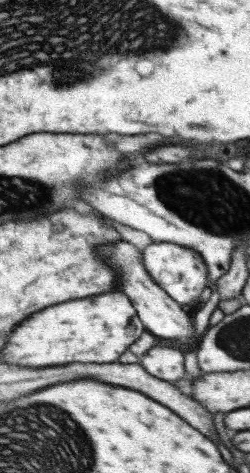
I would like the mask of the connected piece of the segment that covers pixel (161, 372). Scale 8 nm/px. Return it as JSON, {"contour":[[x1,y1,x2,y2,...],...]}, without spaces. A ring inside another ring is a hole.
{"contour":[[153,345,139,357,138,363,145,372,165,382,179,380,184,373,183,352,172,345]]}

